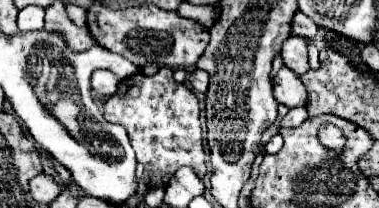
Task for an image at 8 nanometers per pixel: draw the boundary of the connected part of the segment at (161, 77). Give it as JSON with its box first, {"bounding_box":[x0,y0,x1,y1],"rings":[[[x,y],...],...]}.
{"bounding_box":[104,67,206,189],"rings":[[[162,67],[152,77],[144,73],[132,75],[120,81],[118,91],[104,103],[104,117],[110,123],[118,123],[126,129],[138,161],[146,167],[144,183],[154,189],[166,187],[172,175],[184,165],[194,167],[200,177],[206,175],[198,99],[188,85],[176,83],[172,73],[174,71],[170,67]]]}

